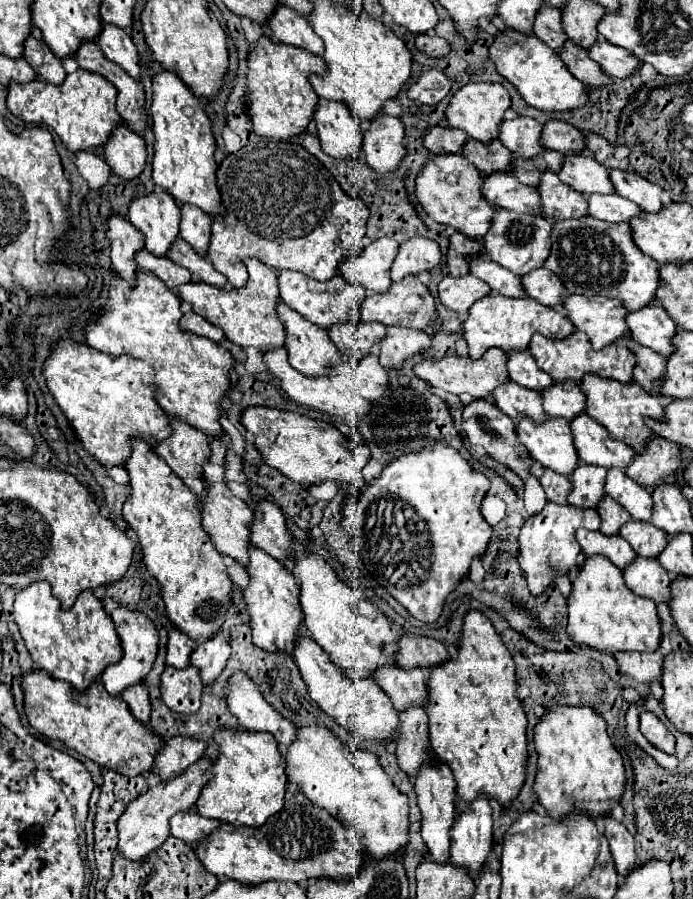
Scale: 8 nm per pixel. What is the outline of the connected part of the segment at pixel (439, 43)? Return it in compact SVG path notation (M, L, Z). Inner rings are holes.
M417 35L417 39L415 39L415 47L421 51L421 53L425 53L425 55L429 55L429 57L443 57L443 55L447 55L449 53L449 43L445 41L445 39L433 39L433 37L437 37L437 35L429 35L429 39L427 37L423 37L421 39L421 35Z

